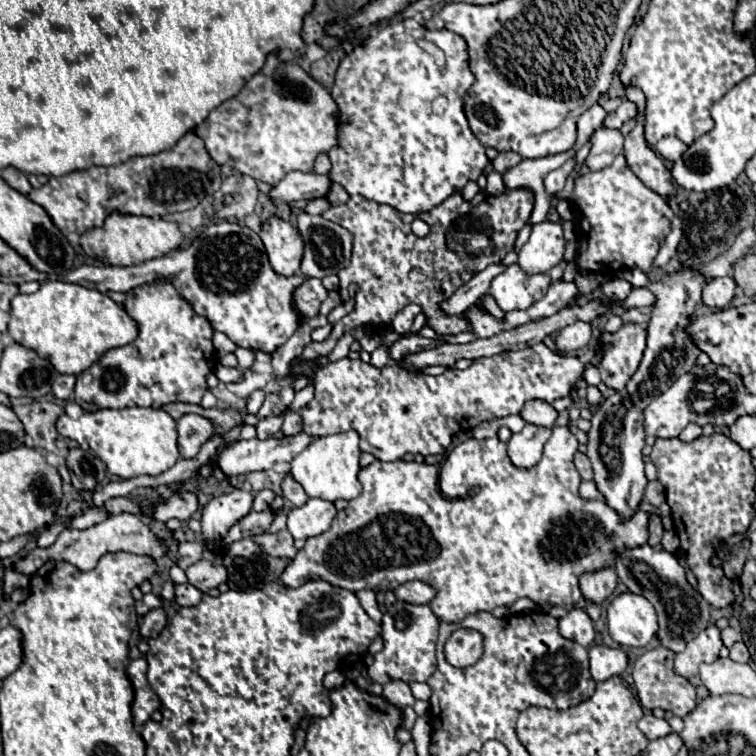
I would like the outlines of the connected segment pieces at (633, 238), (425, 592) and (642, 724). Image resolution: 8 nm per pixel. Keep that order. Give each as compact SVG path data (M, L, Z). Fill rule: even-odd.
M618 155L606 169L580 175L574 181L568 201L576 213L576 267L580 273L604 273L604 269L618 271L624 267L638 267L644 273L650 271L664 237L670 233L674 211L664 199L660 199L660 195L636 179L624 155Z
M408 581L400 587L394 589L394 595L400 599L400 601L406 601L406 603L414 603L414 605L424 605L424 603L430 603L430 599L436 595L434 587L422 583L422 581Z
M644 713L644 717L638 721L638 727L640 731L648 737L648 739L658 739L658 737L664 737L668 733L672 733L672 727L668 725L666 719L658 719L654 717L652 713Z

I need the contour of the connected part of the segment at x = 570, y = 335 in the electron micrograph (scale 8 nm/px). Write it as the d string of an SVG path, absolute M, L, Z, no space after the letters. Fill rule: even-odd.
M576 321L574 325L564 327L558 335L556 335L556 349L560 353L574 353L582 347L588 345L592 333L590 333L590 325L584 321Z

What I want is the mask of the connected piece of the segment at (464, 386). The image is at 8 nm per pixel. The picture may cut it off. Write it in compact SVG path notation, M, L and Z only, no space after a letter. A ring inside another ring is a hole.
M544 343L528 347L522 351L504 351L492 357L476 359L468 369L446 369L442 375L432 377L422 371L404 371L396 365L386 365L382 369L372 367L360 359L352 361L348 357L328 363L314 375L314 399L300 411L304 419L304 433L310 437L322 437L332 433L342 433L348 429L358 431L360 451L372 453L378 461L398 461L404 453L420 455L444 455L452 443L452 437L462 429L472 429L482 421L492 421L520 413L524 403L530 399L542 399L552 403L554 399L566 397L582 377L586 363L596 363L596 347L590 347L584 357L564 357L548 349Z

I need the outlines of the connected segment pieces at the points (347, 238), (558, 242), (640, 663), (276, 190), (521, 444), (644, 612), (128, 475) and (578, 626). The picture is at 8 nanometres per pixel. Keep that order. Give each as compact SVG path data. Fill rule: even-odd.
M300 213L296 219L296 227L304 239L304 257L302 257L302 267L300 271L306 277L326 277L326 275L334 275L340 269L344 269L350 263L350 253L352 253L352 235L332 223L326 221L322 215L308 215L308 213Z
M542 221L532 227L532 235L518 253L518 265L526 273L548 273L562 261L564 233L560 223Z
M664 645L656 647L652 651L646 651L644 655L640 655L636 659L632 677L634 677L636 693L638 693L638 699L640 699L642 707L646 707L646 709L664 709L664 711L672 711L676 717L686 717L698 705L696 689L688 683L688 679L674 673L674 669L672 669L674 655L676 653L670 651Z
M294 171L294 173L288 173L276 187L272 187L268 195L278 205L278 203L312 199L312 197L326 197L330 191L330 185L332 185L332 179L328 173L316 175L316 173Z
M526 425L520 433L512 435L508 441L508 457L518 469L534 467L542 457L542 447L550 439L550 427Z
M622 593L614 597L606 611L606 623L612 639L626 649L646 647L658 633L652 603L636 593Z
M132 407L132 409L102 409L94 413L84 413L80 419L70 419L68 415L62 415L56 421L56 429L60 435L74 439L82 443L82 439L88 441L90 449L106 463L108 471L120 479L132 479L138 475L160 475L174 467L178 461L178 445L176 445L176 421L164 411L164 409L152 409L152 407Z
M572 609L566 617L560 619L560 635L580 643L582 647L590 647L594 643L596 631L592 619L582 609Z

